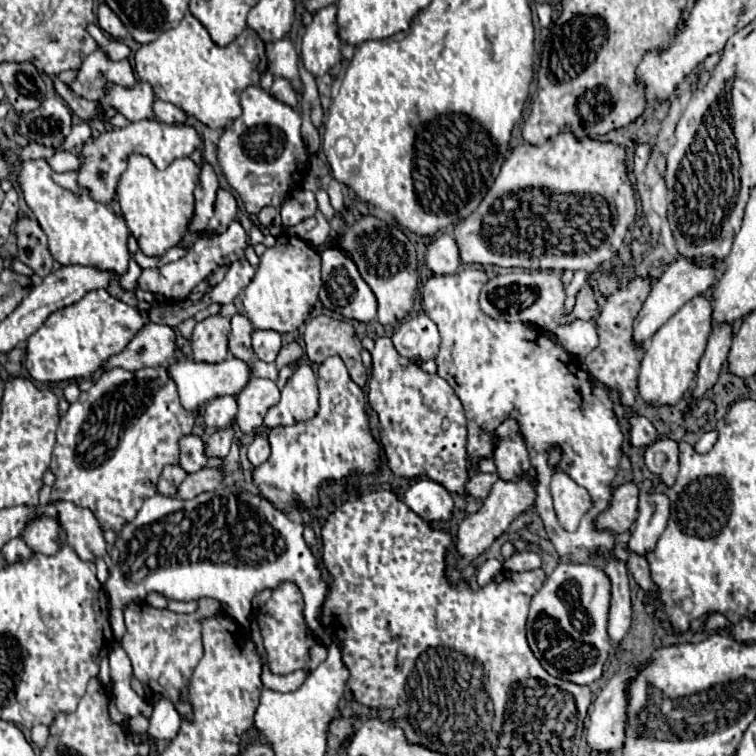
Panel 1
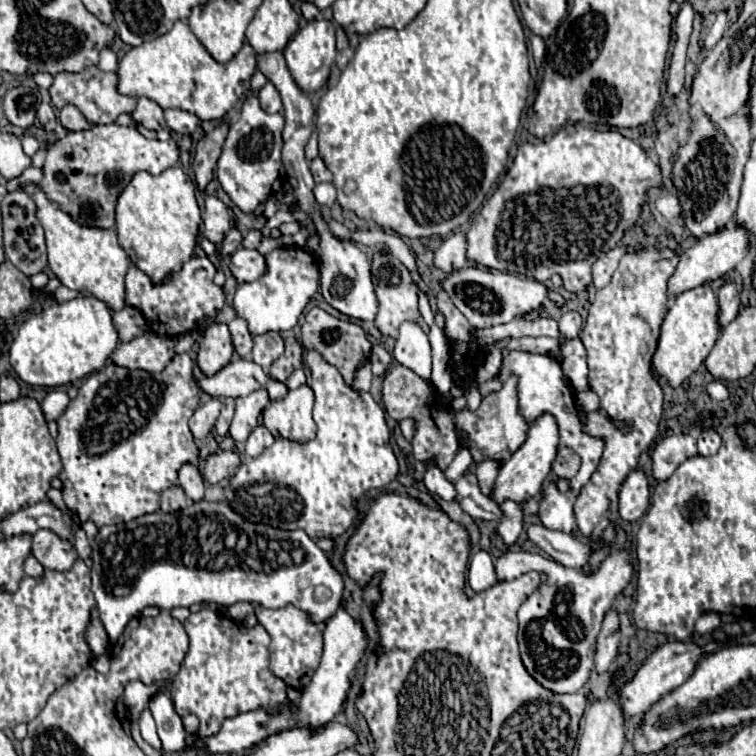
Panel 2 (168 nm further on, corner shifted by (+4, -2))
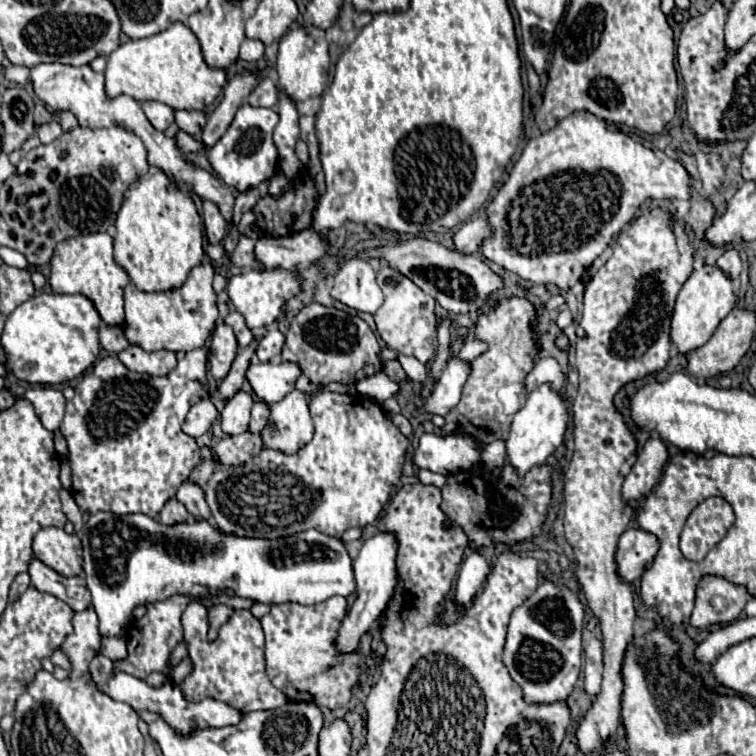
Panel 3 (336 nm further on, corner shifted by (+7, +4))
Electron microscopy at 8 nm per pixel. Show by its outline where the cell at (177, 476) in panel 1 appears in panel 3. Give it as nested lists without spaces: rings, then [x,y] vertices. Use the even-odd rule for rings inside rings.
[[[169,499],[161,509],[161,523],[179,523],[183,519],[189,519],[183,503],[179,503],[177,499]]]

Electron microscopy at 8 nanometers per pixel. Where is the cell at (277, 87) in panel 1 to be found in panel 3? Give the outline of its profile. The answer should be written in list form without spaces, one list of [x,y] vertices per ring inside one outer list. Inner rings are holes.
[[[269,77],[261,79],[261,83],[247,97],[247,103],[253,105],[253,107],[275,107],[277,105],[277,85],[275,85],[275,81],[269,79]]]

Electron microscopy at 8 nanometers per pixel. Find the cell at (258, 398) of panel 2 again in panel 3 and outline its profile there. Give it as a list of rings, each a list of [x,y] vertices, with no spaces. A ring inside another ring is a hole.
[[[239,391],[231,401],[227,401],[221,411],[221,427],[227,435],[241,435],[249,427],[249,413],[253,407],[253,397],[247,391]]]

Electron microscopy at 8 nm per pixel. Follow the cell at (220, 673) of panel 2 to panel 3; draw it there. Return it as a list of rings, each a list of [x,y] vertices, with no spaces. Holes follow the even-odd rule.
[[[191,603],[183,611],[183,631],[187,657],[191,661],[191,673],[181,681],[181,691],[187,701],[201,701],[213,697],[231,707],[239,707],[243,713],[277,709],[287,703],[281,689],[273,687],[265,671],[265,639],[259,619],[249,611],[237,609],[227,623],[221,625],[215,641],[207,641],[207,633],[191,633]]]

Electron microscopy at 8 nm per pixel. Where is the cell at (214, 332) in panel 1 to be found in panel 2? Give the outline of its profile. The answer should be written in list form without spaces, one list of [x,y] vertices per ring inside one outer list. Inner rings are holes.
[[[212,323],[200,341],[200,351],[198,351],[198,367],[206,375],[218,373],[218,369],[226,367],[234,355],[234,345],[232,337],[226,325],[222,323]]]

